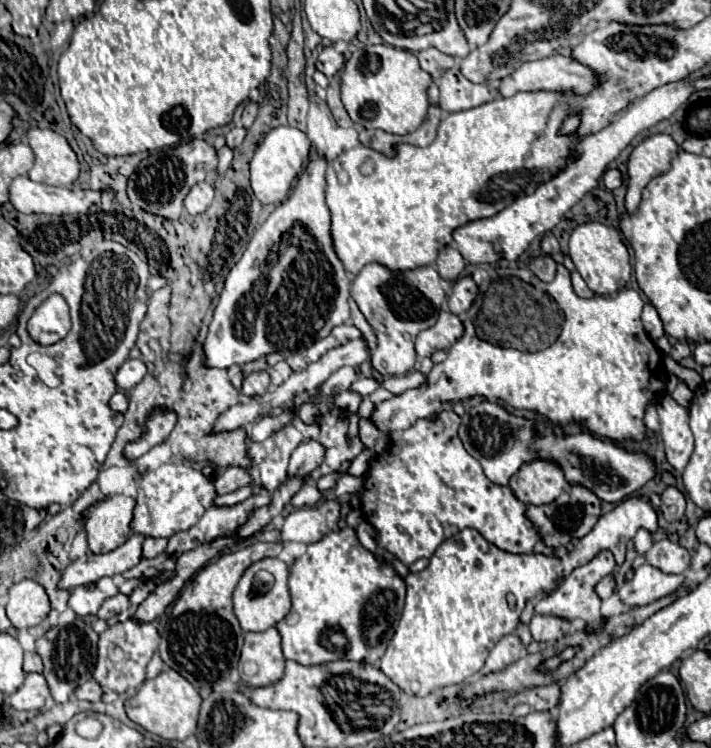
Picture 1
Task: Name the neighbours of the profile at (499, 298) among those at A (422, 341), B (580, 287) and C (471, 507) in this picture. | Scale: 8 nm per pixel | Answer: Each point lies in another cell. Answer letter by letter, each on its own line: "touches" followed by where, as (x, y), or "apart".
A: touches (460, 336)
B: touches (575, 291)
C: touches (415, 422)

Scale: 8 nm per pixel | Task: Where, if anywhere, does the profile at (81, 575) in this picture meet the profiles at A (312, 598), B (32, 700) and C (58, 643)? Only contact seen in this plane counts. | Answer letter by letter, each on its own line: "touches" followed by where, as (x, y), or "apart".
A: apart
B: apart
C: apart

